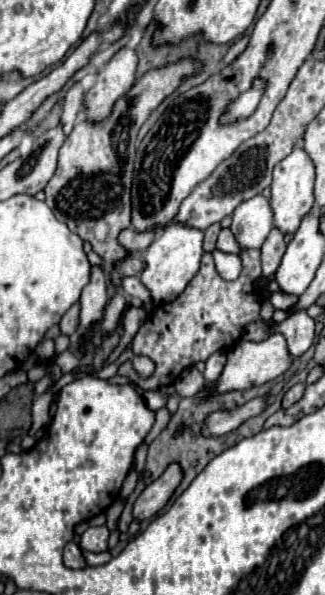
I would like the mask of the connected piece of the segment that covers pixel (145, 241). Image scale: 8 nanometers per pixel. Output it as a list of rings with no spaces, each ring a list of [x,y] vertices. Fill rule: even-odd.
[[[156,226],[154,230],[146,230],[146,232],[136,232],[134,228],[128,228],[128,230],[122,230],[120,232],[120,244],[124,246],[124,248],[128,248],[128,250],[138,250],[138,252],[144,252],[150,244],[152,244],[152,240],[154,240],[154,236],[158,234],[162,230],[162,226]]]

